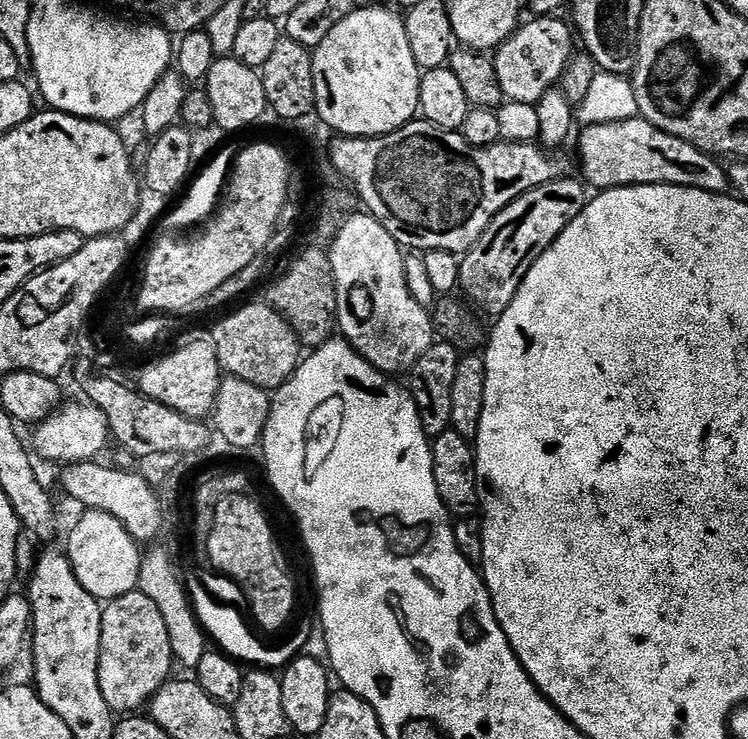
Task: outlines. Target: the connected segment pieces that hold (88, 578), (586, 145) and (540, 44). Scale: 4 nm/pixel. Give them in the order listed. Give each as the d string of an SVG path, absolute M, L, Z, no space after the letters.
M91 510L83 513L84 517L72 528L68 536L68 548L66 555L72 563L74 574L78 582L84 587L95 600L107 602L114 598L122 598L122 594L130 594L137 591L140 582L140 561L142 559L141 545L129 534L124 526L116 518L105 512L93 512Z
M646 119L590 124L583 131L580 136L580 168L584 171L583 179L593 189L633 188L636 184L673 184L721 194L729 191L725 165L720 165L723 163L717 157L711 152L698 150L682 138L674 138L658 130L658 126Z
M540 14L532 19L536 20L521 23L494 52L498 86L502 86L502 94L508 102L537 105L547 91L561 83L561 76L574 53L574 32L567 19L556 20L560 18L552 14Z

